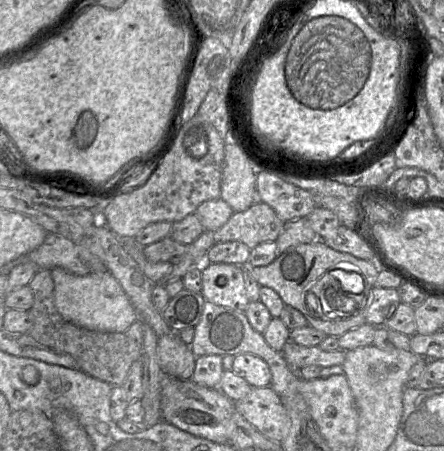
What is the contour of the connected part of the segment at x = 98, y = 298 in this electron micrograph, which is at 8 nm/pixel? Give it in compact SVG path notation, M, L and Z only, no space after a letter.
M60 267L50 270L54 281L54 305L67 321L89 330L100 332L124 332L138 315L119 281L109 272L79 276Z

